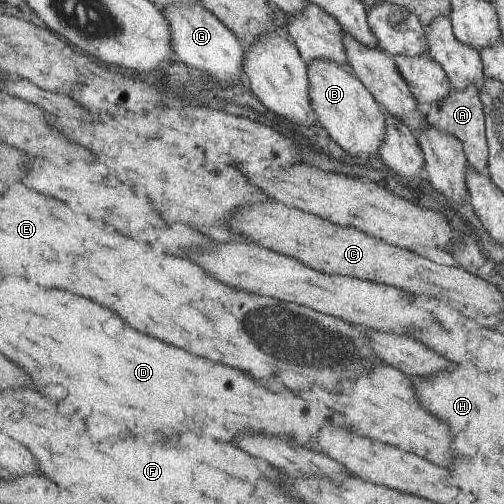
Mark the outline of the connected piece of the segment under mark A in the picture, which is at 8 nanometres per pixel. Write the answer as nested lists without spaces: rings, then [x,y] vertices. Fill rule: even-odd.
[[[469,84],[463,90],[455,90],[450,87],[447,96],[439,100],[437,104],[431,102],[430,108],[425,116],[427,123],[435,130],[447,132],[451,136],[460,139],[463,144],[464,155],[467,158],[468,166],[473,166],[477,172],[486,171],[488,160],[487,132],[484,130],[484,110],[477,86]]]

